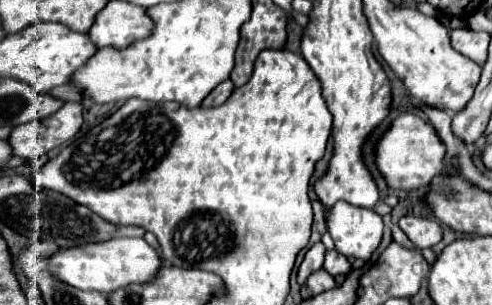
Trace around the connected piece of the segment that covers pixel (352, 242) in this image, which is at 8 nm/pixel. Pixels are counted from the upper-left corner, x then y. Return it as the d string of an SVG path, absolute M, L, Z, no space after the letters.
M338 201L328 217L328 231L336 249L346 257L368 261L382 241L382 217L372 209L360 209Z

